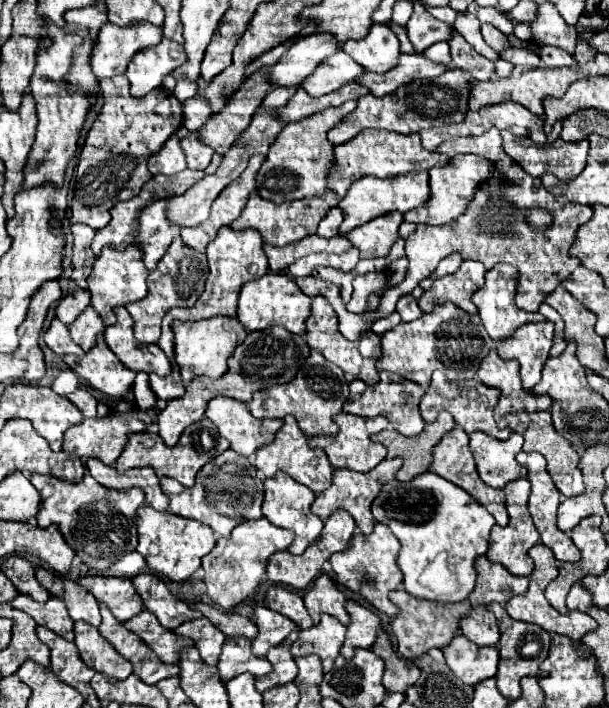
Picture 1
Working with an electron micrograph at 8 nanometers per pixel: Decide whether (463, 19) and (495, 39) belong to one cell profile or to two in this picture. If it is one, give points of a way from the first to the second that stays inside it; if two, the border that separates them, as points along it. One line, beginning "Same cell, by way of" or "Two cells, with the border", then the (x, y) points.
Two cells, with the border (481, 23), (481, 33), (486, 44), (492, 50), (500, 53)

